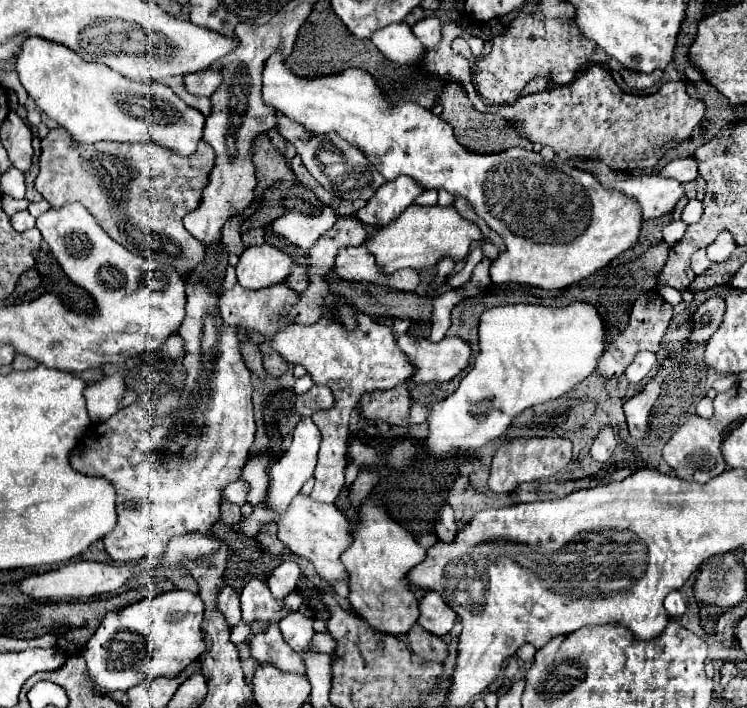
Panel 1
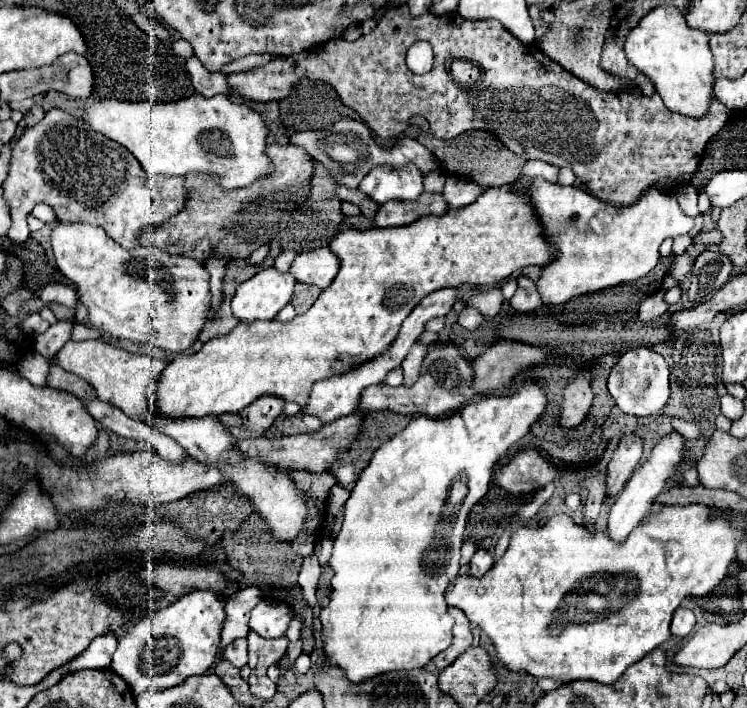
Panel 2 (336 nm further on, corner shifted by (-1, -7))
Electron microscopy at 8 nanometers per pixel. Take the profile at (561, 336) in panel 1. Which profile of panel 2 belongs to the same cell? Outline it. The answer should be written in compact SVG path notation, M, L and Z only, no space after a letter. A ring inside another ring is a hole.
M527 380L523 382L515 394L509 394L509 396L483 396L479 402L475 404L467 404L463 406L459 412L451 414L451 416L445 416L445 418L427 418L427 416L417 416L413 418L405 430L401 430L399 434L395 434L389 442L385 442L371 458L369 466L359 474L359 480L355 484L355 488L351 490L351 498L345 502L345 516L343 516L343 526L335 538L335 546L333 546L333 554L329 560L329 567L333 569L333 577L329 585L329 606L321 610L321 624L323 624L323 640L325 640L325 654L329 658L331 664L339 666L345 670L347 678L355 680L355 682L361 682L363 678L373 678L375 674L381 674L381 672L393 672L393 670L413 670L413 668L423 668L433 656L437 656L439 652L443 652L449 644L451 644L451 628L453 628L453 618L447 614L447 602L443 598L445 594L445 588L449 586L449 580L459 572L459 548L461 548L461 542L463 542L463 532L465 532L465 522L467 522L467 514L471 510L473 504L477 504L489 490L489 482L491 482L491 476L493 476L493 468L495 464L501 460L501 456L511 448L513 442L517 442L519 438L523 438L531 424L543 414L547 406L547 386L543 380ZM455 480L465 480L467 482L467 488L469 488L469 494L465 496L465 500L461 502L461 508L459 508L459 516L449 520L449 518L443 518L443 510L447 506L447 496L449 496L449 490L451 490L451 484ZM429 552L443 552L445 554L445 564L439 566L437 570L431 570L429 566L423 564L425 556Z

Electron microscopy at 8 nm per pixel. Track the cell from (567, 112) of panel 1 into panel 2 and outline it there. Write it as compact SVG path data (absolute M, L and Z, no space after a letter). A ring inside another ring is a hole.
M407 4L389 8L389 10L381 16L381 20L377 22L377 26L375 26L369 34L357 38L355 42L347 42L347 40L327 42L319 54L301 52L301 54L293 54L293 56L289 56L289 58L275 58L275 60L271 60L269 64L265 64L265 66L261 66L261 68L255 68L255 70L231 72L231 74L227 74L227 82L229 82L231 94L239 94L239 96L243 96L245 100L267 102L267 100L281 100L281 98L285 98L285 96L291 92L291 88L297 84L297 80L303 78L305 74L307 74L307 78L311 78L311 80L321 80L321 82L331 84L331 86L339 92L341 102L343 102L347 108L353 108L353 110L361 116L361 120L371 128L371 132L373 132L373 136L375 136L375 140L379 142L381 148L391 148L393 142L409 128L409 120L411 120L413 116L423 116L423 118L427 118L427 122L431 124L433 134L435 134L437 138L445 138L445 140L447 140L447 138L455 138L455 136L459 136L459 134L463 134L463 132L467 132L467 130L487 130L487 132L493 132L511 152L515 152L517 156L521 156L521 158L525 158L525 160L543 160L543 162L553 164L553 166L557 166L557 168L569 166L569 168L573 170L573 174L581 180L581 184L583 184L595 198L599 198L599 200L603 200L603 202L609 202L609 204L615 204L615 206L629 206L629 204L633 204L635 200L639 200L639 196L641 196L645 190L649 190L649 188L651 188L657 180L661 180L661 178L675 178L675 180L679 180L683 174L695 172L695 168L697 168L697 164L699 164L699 158L701 158L701 154L703 154L703 150L705 150L705 144L707 144L709 138L715 136L715 134L725 126L725 122L727 122L727 108L725 108L721 102L717 102L717 100L711 102L709 112L707 112L705 116L701 116L701 118L691 118L691 116L681 116L681 114L671 112L669 108L665 108L665 104L663 104L663 100L661 100L661 96L659 96L657 92L655 92L653 96L643 96L643 94L625 94L625 92L615 94L615 92L597 90L597 88L589 86L587 82L579 80L577 76L573 76L569 70L565 70L565 68L559 66L557 62L553 62L551 58L547 58L547 56L545 56L541 50L537 50L535 46L527 46L527 44L519 42L517 38L513 38L497 20L465 20L465 18L461 18L459 14L435 16L435 14L431 14L431 12L419 16L419 18L413 18L413 16L409 14ZM419 40L427 40L427 42L433 46L433 52L435 52L433 70L431 70L429 74L423 74L423 76L413 74L413 72L407 68L407 64L405 64L405 54L407 54L407 50L413 46L413 42L419 42ZM455 60L469 60L469 62L475 62L475 64L481 68L481 72L483 72L481 82L475 84L475 86L471 86L471 88L463 88L463 86L455 84L453 78L451 78L451 62L455 62Z

